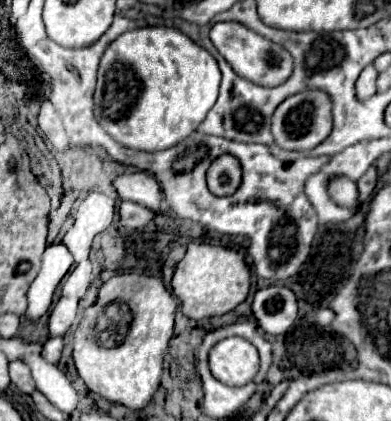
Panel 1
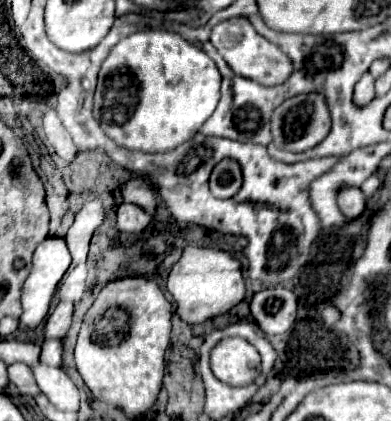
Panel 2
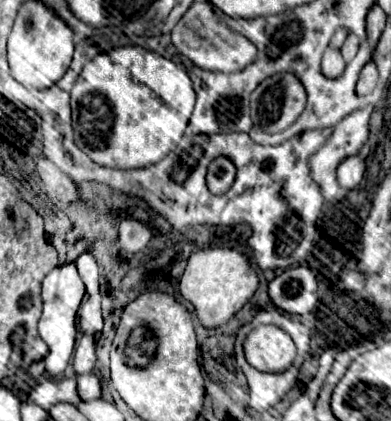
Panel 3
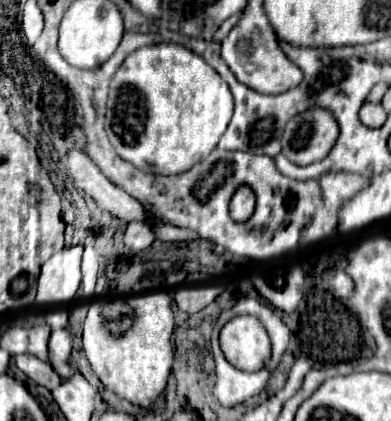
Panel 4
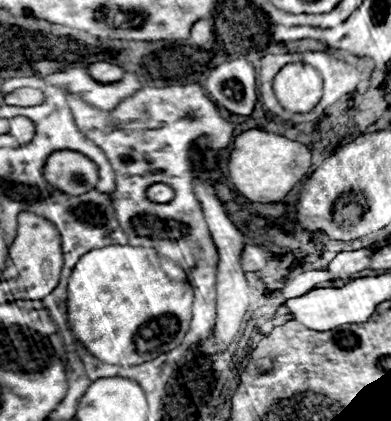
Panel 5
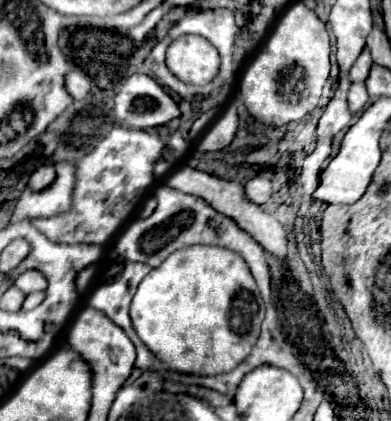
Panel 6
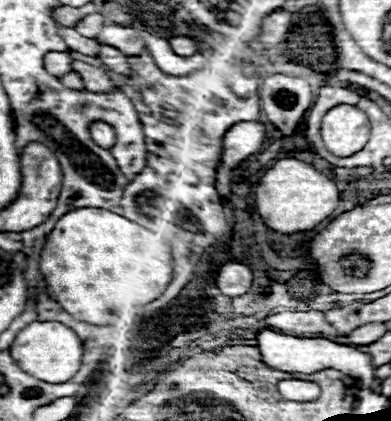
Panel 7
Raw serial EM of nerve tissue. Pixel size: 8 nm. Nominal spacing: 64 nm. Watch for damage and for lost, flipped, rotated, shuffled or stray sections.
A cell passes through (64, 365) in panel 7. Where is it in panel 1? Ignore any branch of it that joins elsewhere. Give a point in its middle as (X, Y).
(81, 3)

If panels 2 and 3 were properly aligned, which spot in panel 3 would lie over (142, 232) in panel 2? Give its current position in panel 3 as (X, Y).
(148, 244)

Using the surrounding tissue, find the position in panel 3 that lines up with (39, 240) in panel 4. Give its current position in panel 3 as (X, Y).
(33, 259)

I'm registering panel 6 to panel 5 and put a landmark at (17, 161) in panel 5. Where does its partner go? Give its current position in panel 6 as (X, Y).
(50, 314)

